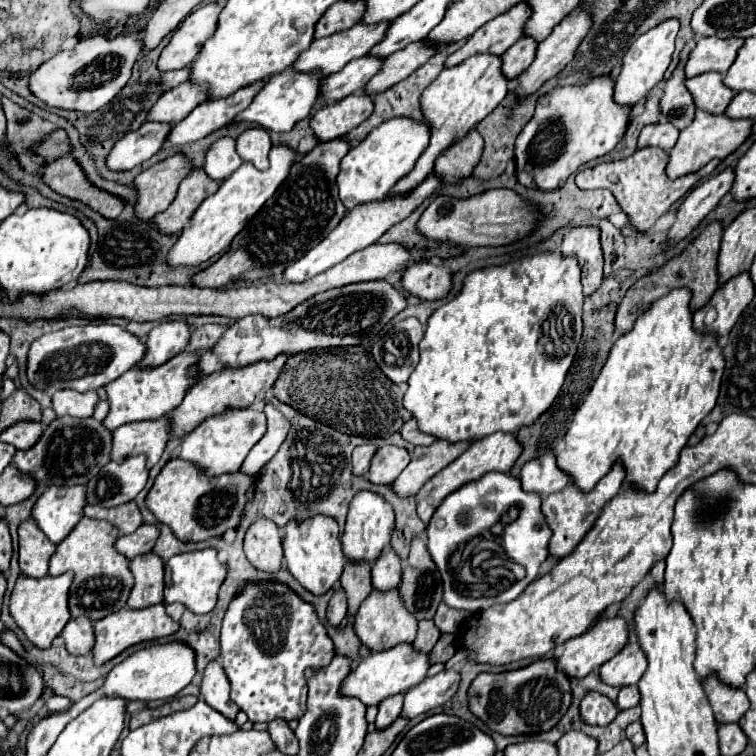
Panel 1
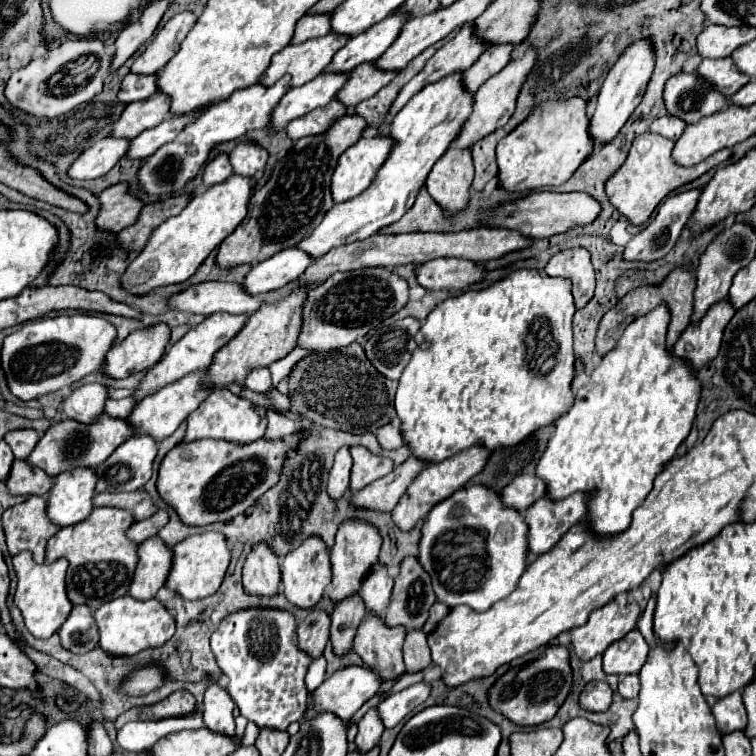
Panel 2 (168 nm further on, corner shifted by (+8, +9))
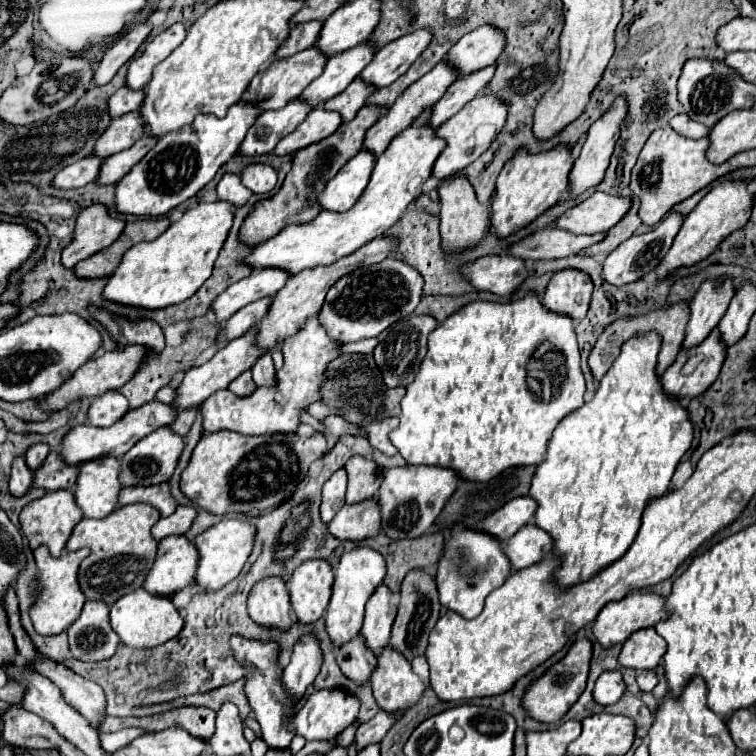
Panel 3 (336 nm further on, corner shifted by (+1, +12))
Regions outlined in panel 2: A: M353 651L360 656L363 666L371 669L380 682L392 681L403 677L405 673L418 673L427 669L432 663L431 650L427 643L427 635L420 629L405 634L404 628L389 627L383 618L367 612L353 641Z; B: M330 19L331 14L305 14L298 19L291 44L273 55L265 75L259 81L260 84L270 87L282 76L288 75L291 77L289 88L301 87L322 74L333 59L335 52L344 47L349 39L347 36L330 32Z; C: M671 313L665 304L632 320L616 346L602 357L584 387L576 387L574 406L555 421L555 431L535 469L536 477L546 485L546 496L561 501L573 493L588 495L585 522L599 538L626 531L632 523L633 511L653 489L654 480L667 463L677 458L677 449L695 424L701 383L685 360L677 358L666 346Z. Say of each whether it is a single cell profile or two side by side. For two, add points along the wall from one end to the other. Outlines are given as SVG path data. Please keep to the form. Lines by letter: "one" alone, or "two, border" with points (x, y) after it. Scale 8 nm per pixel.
A: two, border (405, 634), (402, 643), (402, 659), (407, 671)
B: two, border (329, 32), (314, 38), (307, 38), (297, 44), (291, 44)
C: one

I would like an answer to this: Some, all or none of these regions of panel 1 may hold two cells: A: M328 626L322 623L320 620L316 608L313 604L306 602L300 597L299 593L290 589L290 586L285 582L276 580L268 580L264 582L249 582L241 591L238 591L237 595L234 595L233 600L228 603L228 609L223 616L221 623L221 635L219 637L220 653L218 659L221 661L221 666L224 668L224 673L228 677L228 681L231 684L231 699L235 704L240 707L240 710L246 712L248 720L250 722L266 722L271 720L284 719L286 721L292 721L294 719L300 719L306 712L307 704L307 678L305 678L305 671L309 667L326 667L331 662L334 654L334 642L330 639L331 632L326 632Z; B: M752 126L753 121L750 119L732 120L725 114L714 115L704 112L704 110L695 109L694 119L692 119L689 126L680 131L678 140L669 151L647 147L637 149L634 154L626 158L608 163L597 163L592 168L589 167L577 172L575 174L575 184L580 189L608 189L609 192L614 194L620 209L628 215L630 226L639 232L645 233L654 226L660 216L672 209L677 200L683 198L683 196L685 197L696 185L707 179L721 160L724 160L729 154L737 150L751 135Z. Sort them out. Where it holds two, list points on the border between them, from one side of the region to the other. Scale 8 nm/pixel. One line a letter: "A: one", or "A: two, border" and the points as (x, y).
A: one
B: two, border (667, 151), (668, 157), (664, 173), (671, 179), (697, 170), (712, 158), (720, 160)

